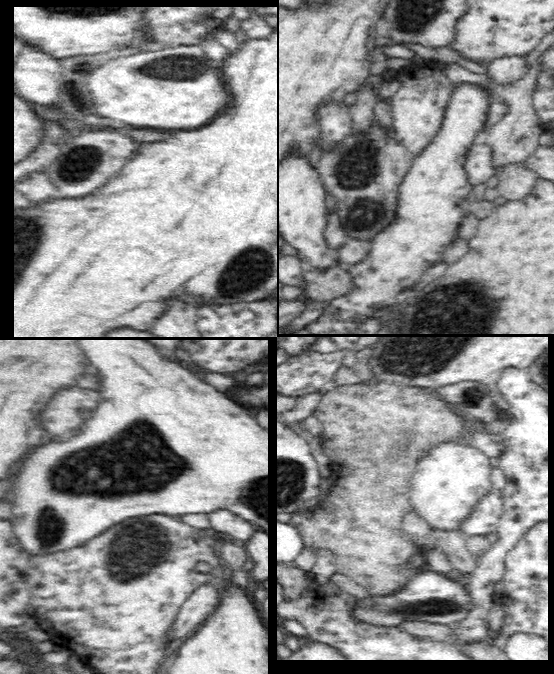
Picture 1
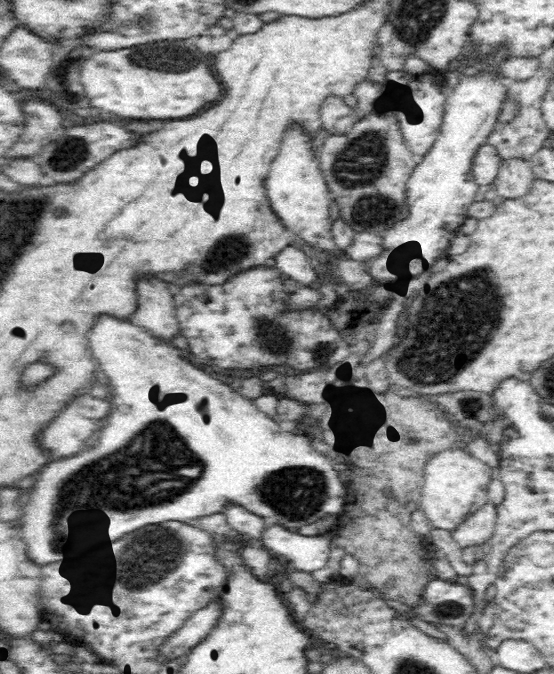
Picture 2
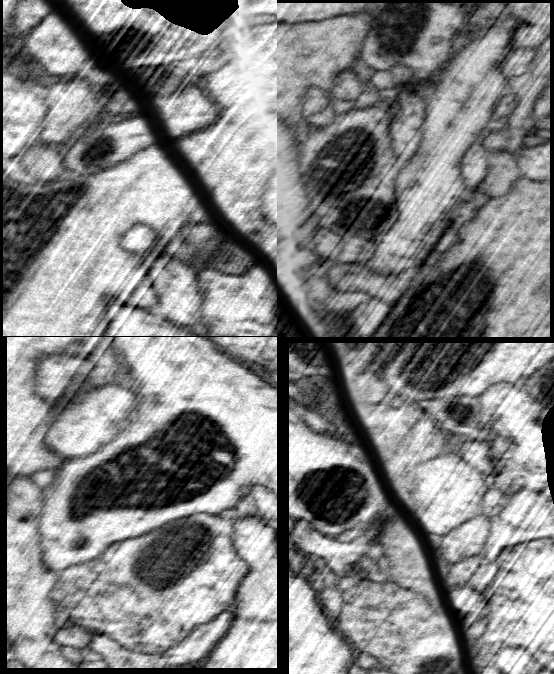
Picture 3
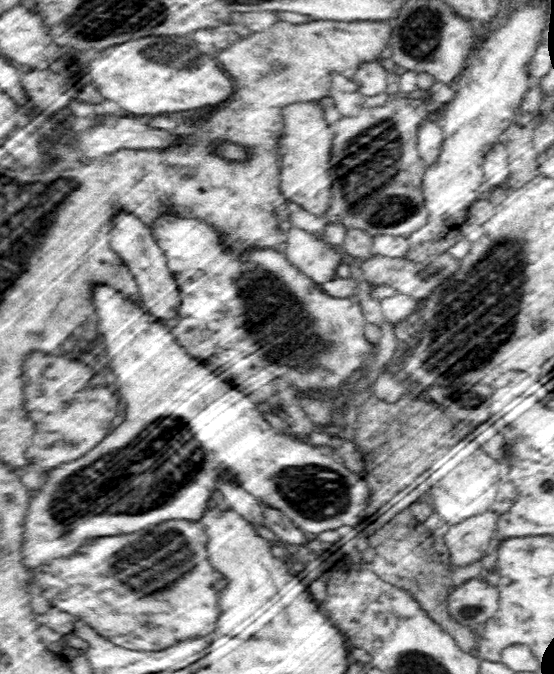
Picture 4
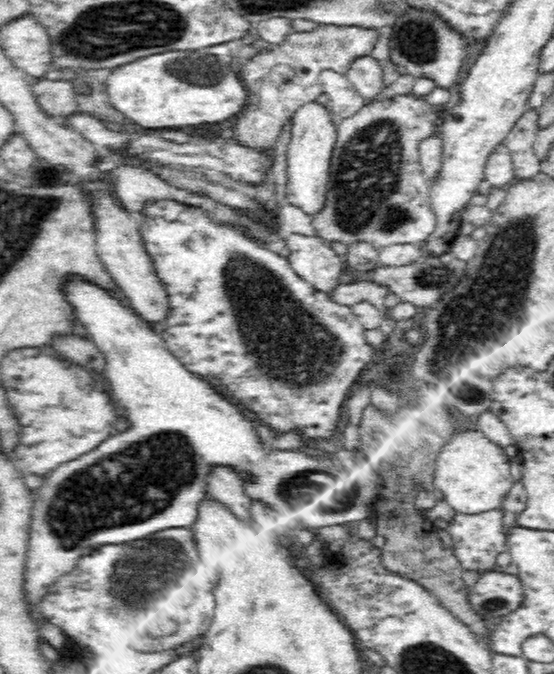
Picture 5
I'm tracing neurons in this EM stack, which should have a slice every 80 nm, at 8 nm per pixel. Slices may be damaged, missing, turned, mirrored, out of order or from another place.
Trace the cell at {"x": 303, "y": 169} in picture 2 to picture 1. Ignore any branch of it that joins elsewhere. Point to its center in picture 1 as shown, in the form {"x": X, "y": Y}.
{"x": 298, "y": 204}

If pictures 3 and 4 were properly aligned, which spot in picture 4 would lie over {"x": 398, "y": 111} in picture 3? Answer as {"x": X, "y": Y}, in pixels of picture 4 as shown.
{"x": 418, "y": 111}

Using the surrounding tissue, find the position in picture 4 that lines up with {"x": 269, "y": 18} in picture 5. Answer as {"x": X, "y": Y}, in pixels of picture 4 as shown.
{"x": 266, "y": 10}

